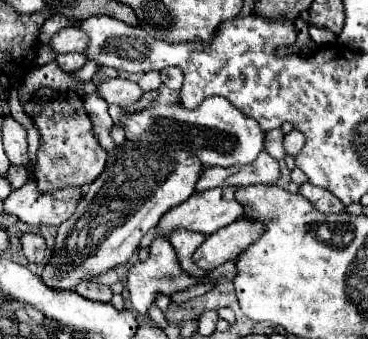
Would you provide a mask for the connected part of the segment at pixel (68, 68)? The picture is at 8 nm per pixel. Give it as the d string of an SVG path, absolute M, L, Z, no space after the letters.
M59 54L57 62L59 62L59 66L65 72L71 74L71 72L77 72L79 68L83 68L83 64L87 62L87 58L83 54Z

